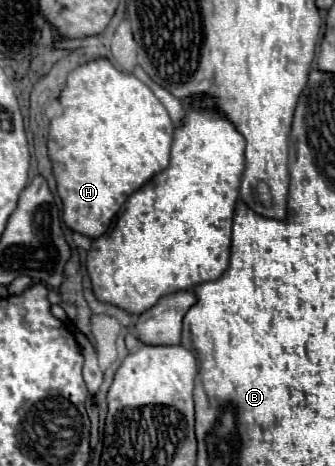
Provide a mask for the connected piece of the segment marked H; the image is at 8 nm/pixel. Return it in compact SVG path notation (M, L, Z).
M93 59L67 75L59 103L63 113L51 119L47 153L63 201L63 221L91 239L103 235L129 193L169 165L173 121L135 75L119 71L109 59Z

